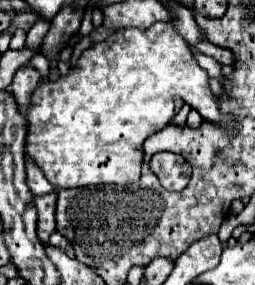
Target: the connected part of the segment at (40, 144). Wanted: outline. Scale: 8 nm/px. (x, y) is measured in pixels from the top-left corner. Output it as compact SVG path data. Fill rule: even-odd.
M156 22L156 24L152 24L152 26L146 28L146 30L140 30L140 28L116 30L116 32L114 32L112 36L108 36L104 42L94 44L94 46L90 46L88 50L84 50L82 56L80 56L80 60L78 60L78 64L76 64L66 76L58 78L56 82L42 82L42 84L38 84L38 88L36 88L34 94L32 94L30 108L28 108L26 154L34 158L34 162L42 168L44 176L46 176L52 184L56 184L58 188L78 188L78 186L90 186L90 184L120 184L120 186L124 186L124 184L138 182L138 180L140 180L142 152L144 152L144 150L142 150L142 144L144 144L144 140L146 140L150 134L154 134L154 132L166 128L166 126L172 122L172 118L174 118L174 114L176 114L176 100L182 100L182 102L188 104L190 108L198 110L200 116L202 116L206 122L214 124L214 126L220 126L220 128L224 128L224 130L228 130L228 132L232 132L232 130L236 128L236 124L238 124L236 118L234 118L232 114L224 114L224 112L220 110L218 98L214 98L208 80L210 80L208 72L198 66L192 48L188 46L188 42L186 42L178 32L170 26L170 22L166 22L166 24L164 24L164 22Z

